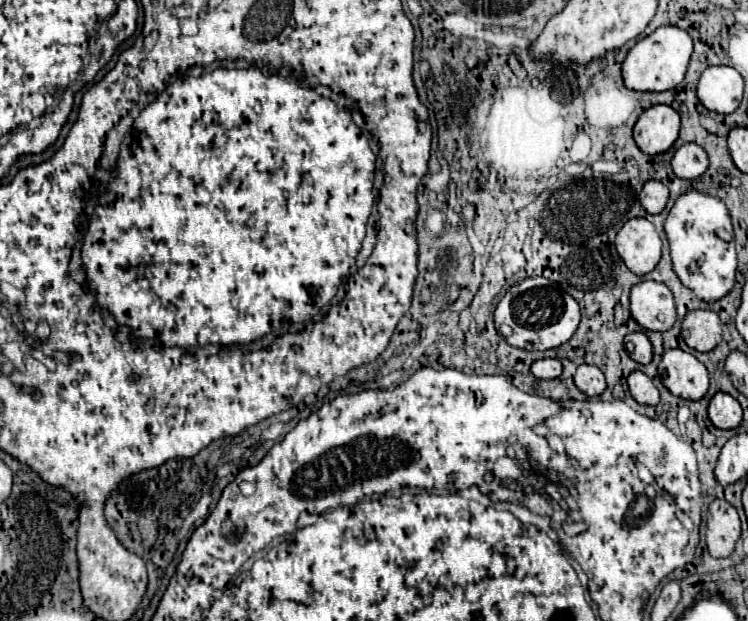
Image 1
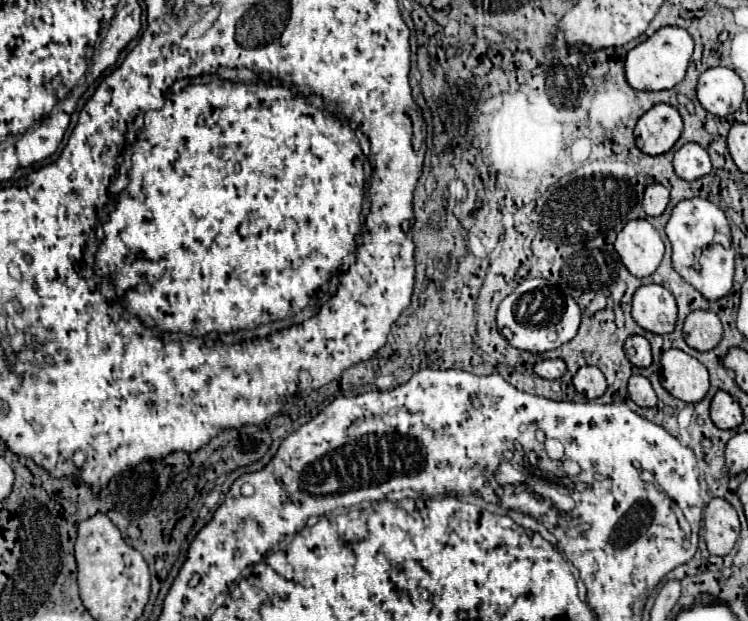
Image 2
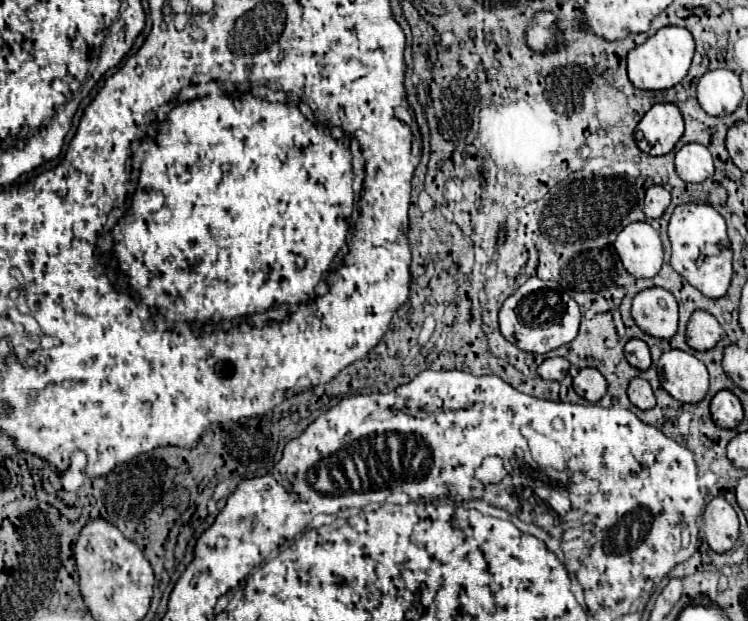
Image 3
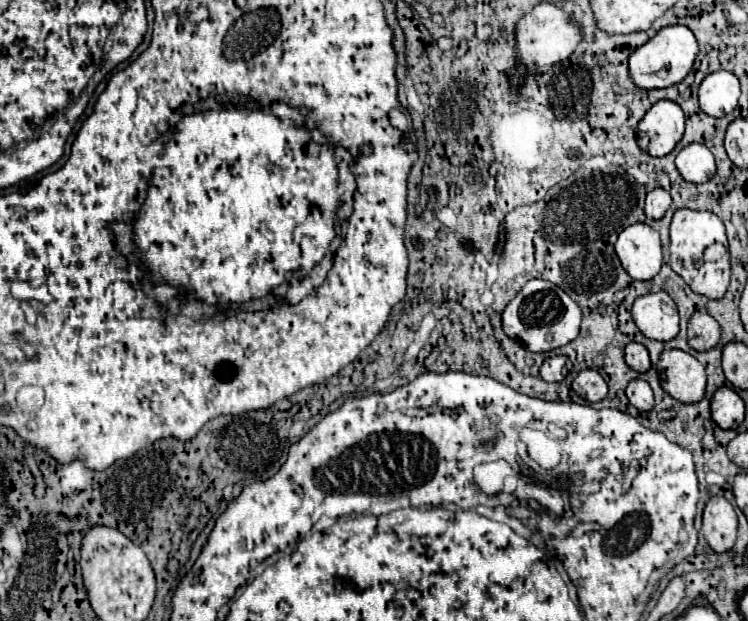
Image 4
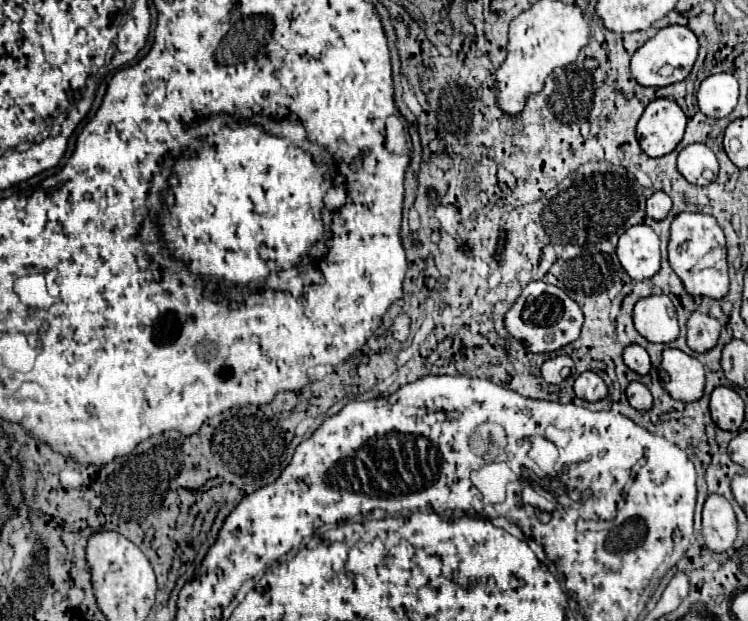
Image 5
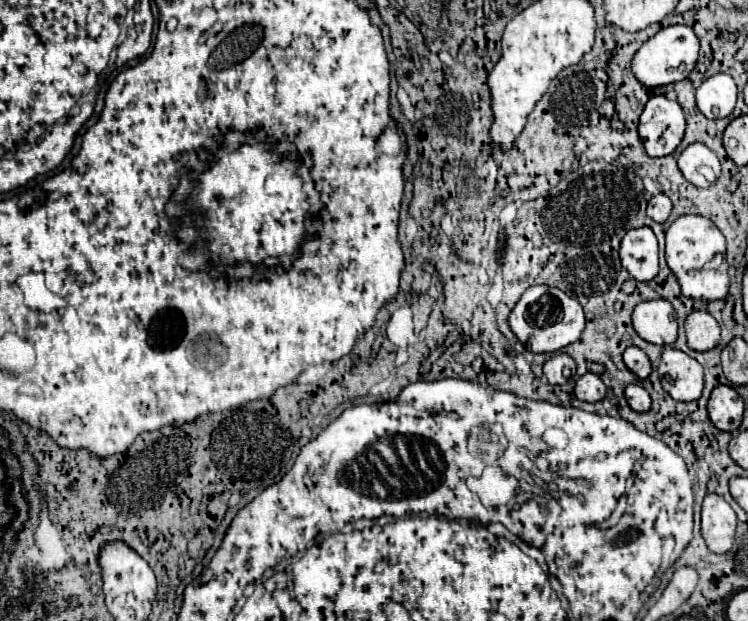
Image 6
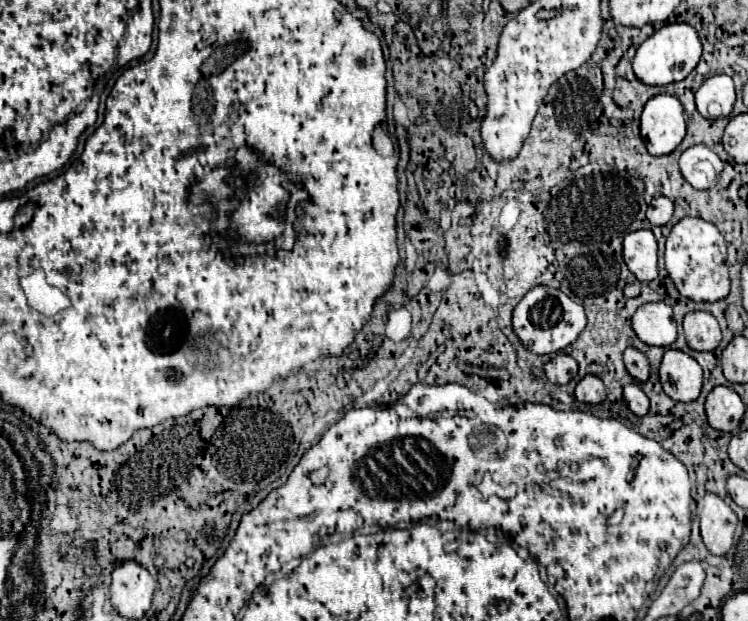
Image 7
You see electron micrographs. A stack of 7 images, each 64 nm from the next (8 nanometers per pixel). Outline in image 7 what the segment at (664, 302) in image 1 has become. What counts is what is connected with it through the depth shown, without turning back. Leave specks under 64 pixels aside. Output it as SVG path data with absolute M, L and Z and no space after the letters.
M650 302L636 310L632 316L636 336L648 346L670 346L676 340L676 322L672 308L664 302Z

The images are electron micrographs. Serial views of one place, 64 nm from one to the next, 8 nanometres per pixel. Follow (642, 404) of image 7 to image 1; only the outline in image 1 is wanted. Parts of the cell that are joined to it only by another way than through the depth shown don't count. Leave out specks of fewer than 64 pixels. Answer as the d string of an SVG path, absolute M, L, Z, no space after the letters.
M632 372L628 376L628 388L630 388L632 398L638 404L646 404L646 406L658 404L658 390L656 390L656 386L652 384L652 380L646 374Z

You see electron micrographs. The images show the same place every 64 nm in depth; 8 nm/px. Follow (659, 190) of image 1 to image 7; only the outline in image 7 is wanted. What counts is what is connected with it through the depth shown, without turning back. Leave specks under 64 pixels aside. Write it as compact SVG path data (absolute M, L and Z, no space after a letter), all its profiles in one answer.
M656 196L648 206L646 218L650 220L652 226L664 226L672 218L672 212L674 212L674 204L666 196Z

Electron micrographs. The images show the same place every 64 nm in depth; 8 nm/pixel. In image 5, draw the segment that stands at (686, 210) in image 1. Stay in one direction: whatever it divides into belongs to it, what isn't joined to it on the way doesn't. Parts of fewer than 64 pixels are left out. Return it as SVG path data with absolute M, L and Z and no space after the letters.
M682 212L670 226L668 262L692 296L706 296L720 300L728 294L728 266L726 266L726 240L716 218L706 214Z

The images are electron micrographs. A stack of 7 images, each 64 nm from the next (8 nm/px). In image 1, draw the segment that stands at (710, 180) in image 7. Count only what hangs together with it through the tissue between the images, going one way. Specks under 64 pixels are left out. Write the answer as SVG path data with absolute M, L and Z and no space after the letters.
M684 144L674 152L672 170L678 178L694 180L708 170L708 154L698 144Z

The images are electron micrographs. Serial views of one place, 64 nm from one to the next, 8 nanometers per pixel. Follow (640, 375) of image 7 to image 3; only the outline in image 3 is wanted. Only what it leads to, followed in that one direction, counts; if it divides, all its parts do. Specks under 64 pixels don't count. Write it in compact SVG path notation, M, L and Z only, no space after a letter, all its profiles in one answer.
M636 338L626 344L624 356L626 356L626 360L630 362L630 366L634 366L634 368L638 368L638 370L648 370L650 364L652 364L652 360L650 360L650 350L648 350L646 342L636 340Z

